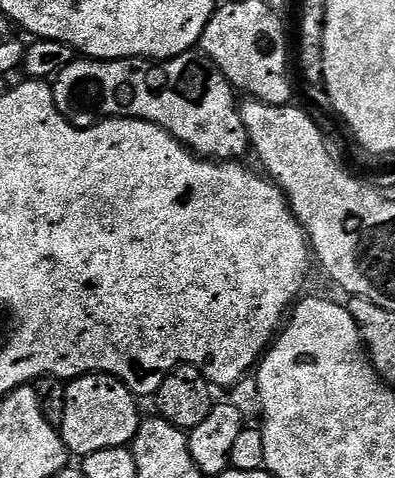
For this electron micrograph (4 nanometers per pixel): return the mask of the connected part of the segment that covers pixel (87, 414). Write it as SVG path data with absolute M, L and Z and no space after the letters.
M81 374L67 382L65 420L57 427L72 455L86 456L109 448L130 447L139 430L137 396L112 374Z

